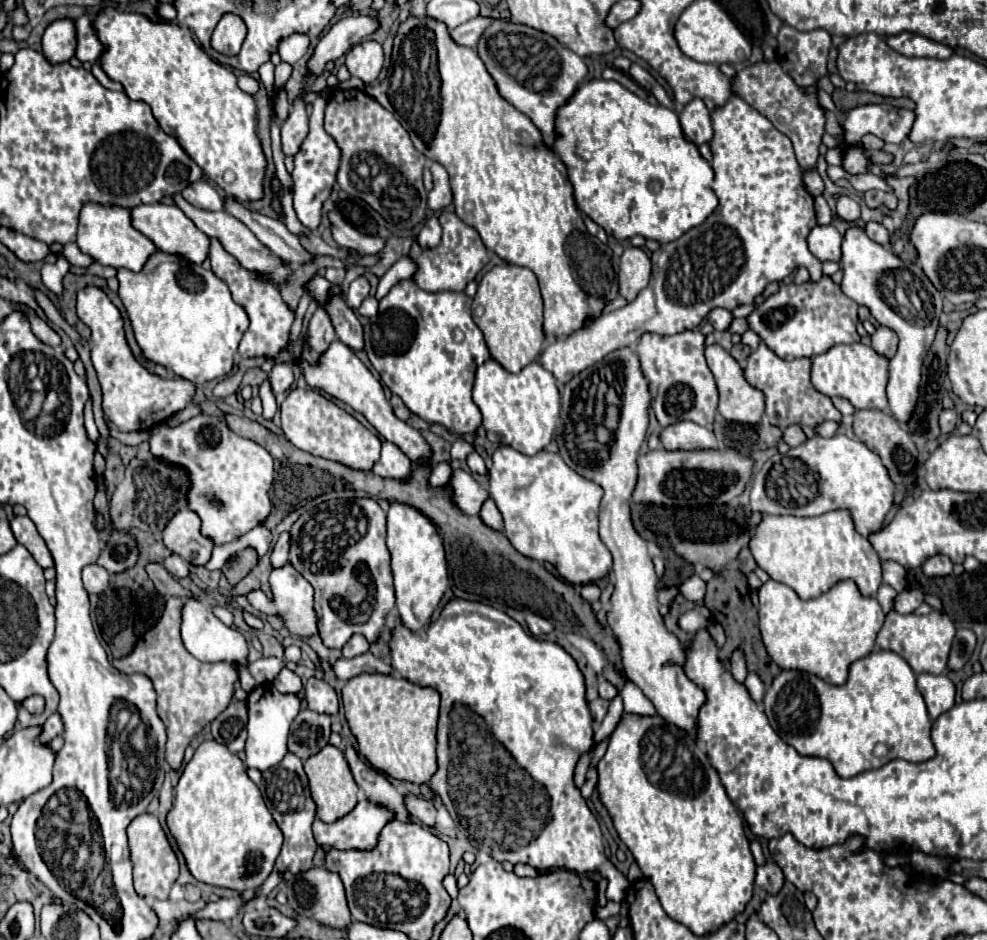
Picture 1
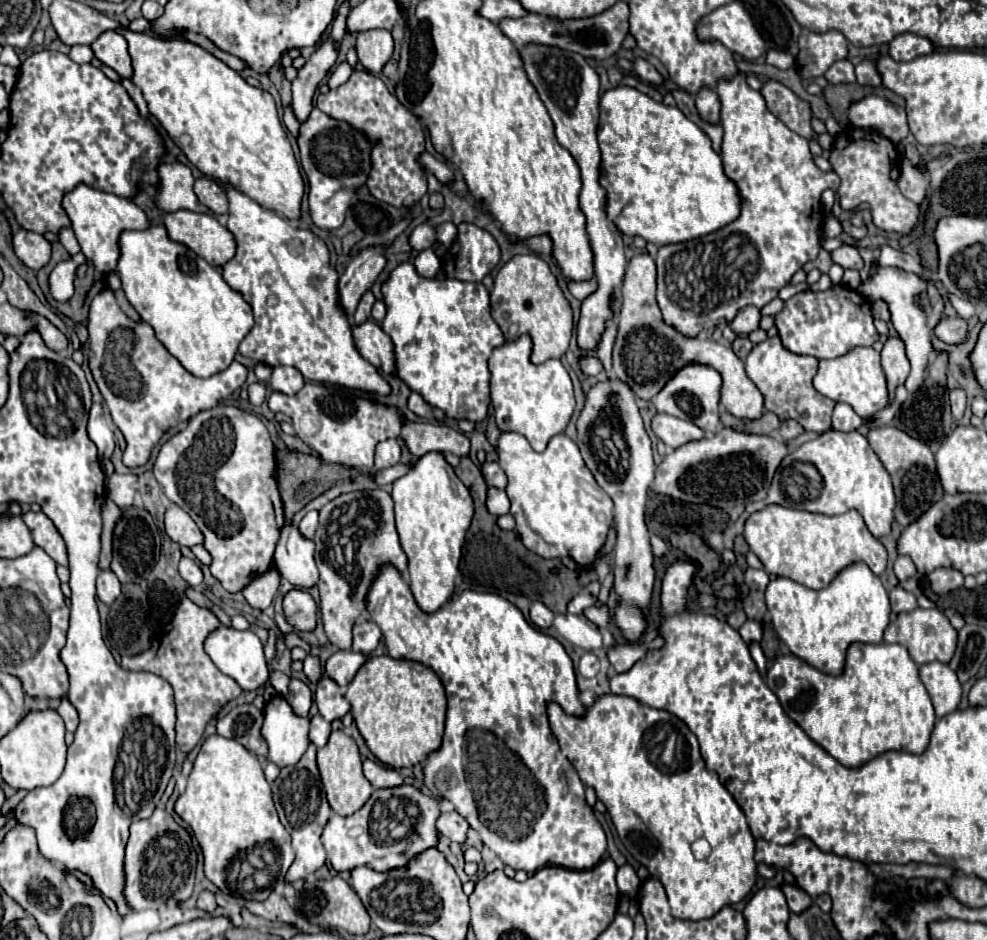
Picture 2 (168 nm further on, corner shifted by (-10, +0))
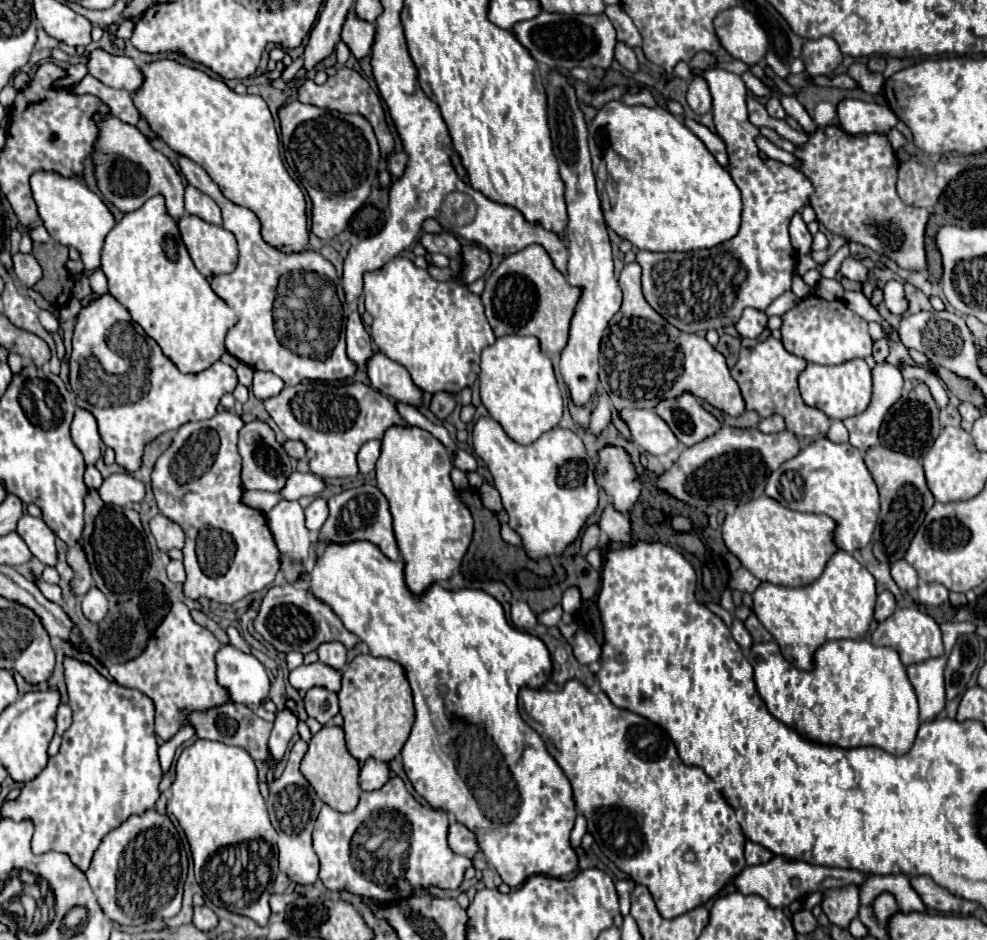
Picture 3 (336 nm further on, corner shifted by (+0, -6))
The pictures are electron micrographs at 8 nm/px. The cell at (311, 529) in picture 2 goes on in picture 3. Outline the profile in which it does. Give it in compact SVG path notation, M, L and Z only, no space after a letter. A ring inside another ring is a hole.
M314 499L306 509L304 509L304 515L306 515L306 529L316 533L324 519L328 517L328 507L326 507L326 499Z

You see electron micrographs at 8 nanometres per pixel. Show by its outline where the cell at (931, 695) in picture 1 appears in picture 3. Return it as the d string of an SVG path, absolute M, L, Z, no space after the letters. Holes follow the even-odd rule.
M940 657L908 667L908 679L916 691L920 705L920 721L934 719L946 705L944 677L942 677L944 663L946 657Z

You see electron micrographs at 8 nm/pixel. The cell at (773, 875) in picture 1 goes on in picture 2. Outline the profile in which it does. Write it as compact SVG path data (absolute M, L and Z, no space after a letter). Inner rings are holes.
M784 883L782 893L786 895L788 907L790 907L792 913L804 913L812 905L812 899L800 887L796 887L796 885L786 885Z

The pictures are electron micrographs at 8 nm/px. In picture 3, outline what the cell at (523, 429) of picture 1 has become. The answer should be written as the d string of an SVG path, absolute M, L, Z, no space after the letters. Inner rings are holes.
M506 335L498 337L494 345L482 351L482 371L478 377L480 383L480 397L484 407L488 409L490 417L502 425L506 435L520 445L534 443L542 433L554 429L562 419L562 395L558 389L558 381L552 369L552 361L540 353L536 337L520 337L520 335Z

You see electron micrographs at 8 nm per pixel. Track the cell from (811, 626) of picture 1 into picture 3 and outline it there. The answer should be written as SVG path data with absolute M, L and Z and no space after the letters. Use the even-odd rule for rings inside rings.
M836 551L826 563L824 573L808 587L790 589L760 583L752 593L754 613L780 645L782 655L798 669L814 667L814 653L834 639L864 639L874 619L876 587L874 577L846 551Z

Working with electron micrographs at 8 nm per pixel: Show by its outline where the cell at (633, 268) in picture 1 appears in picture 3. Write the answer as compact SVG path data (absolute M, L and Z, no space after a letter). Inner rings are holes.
M628 263L620 273L624 301L612 317L600 345L600 385L610 395L616 411L654 409L656 403L692 391L712 407L738 417L746 411L738 383L732 379L722 353L704 337L680 333L662 319L644 299L640 287L640 265Z

